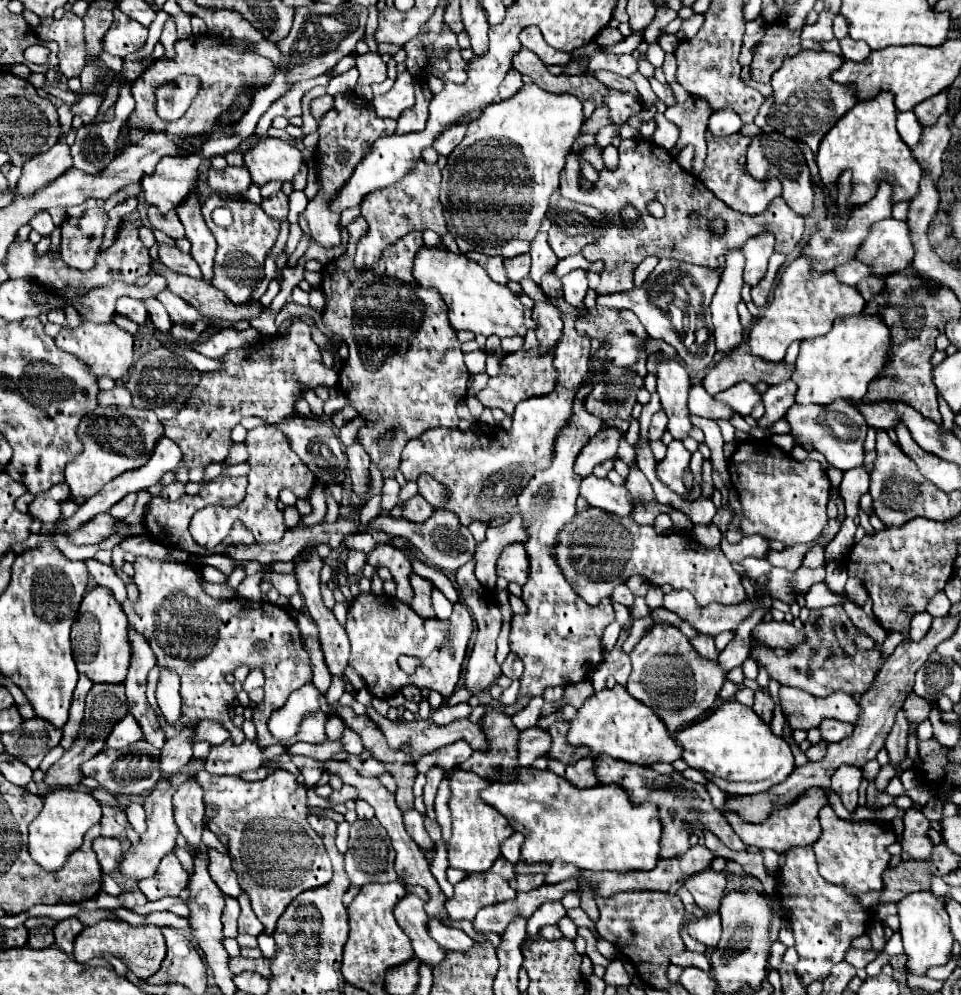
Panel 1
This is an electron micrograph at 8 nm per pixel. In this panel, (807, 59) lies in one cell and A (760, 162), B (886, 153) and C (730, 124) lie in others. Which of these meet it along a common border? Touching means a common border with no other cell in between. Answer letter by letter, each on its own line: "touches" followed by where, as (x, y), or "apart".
A: touches (785, 134)
B: touches (833, 125)
C: apart

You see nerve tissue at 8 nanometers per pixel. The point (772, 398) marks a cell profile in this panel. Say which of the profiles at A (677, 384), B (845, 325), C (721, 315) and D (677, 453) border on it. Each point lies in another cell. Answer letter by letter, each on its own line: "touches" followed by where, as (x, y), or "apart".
A: apart
B: touches (796, 388)
C: apart
D: apart

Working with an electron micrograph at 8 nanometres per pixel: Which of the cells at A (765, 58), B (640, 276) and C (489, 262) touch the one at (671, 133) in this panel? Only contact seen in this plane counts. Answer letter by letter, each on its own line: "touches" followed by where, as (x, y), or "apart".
A: apart
B: apart
C: apart

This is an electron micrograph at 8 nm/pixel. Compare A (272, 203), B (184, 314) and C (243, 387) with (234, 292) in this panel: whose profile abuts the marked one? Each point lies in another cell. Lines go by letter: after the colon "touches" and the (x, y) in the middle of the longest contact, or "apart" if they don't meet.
A: touches (269, 213)
B: apart
C: apart

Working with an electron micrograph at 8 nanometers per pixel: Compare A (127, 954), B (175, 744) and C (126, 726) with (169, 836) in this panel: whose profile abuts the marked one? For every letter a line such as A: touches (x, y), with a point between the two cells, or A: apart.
A: apart
B: touches (172, 774)
C: apart

